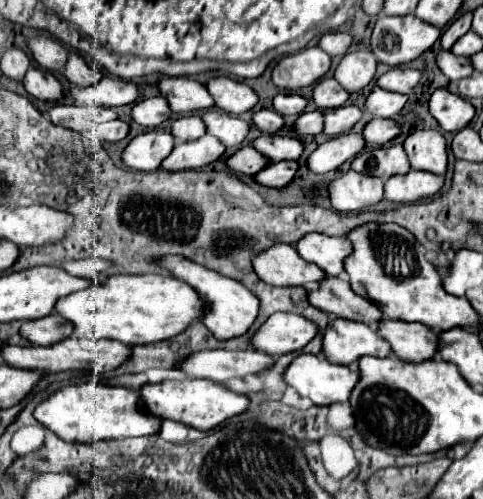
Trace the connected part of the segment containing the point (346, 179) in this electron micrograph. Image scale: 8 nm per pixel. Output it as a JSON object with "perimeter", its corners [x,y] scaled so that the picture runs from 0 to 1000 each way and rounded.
{"perimeter":[[[723,341],[685,365],[681,397],[698,425],[747,425],[793,401],[793,361]]]}

